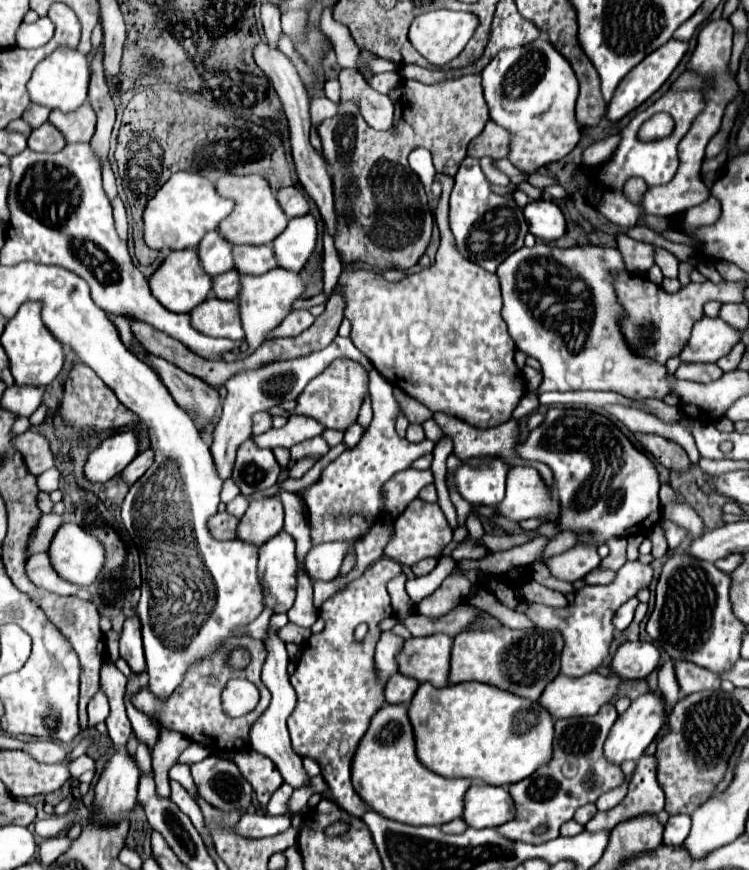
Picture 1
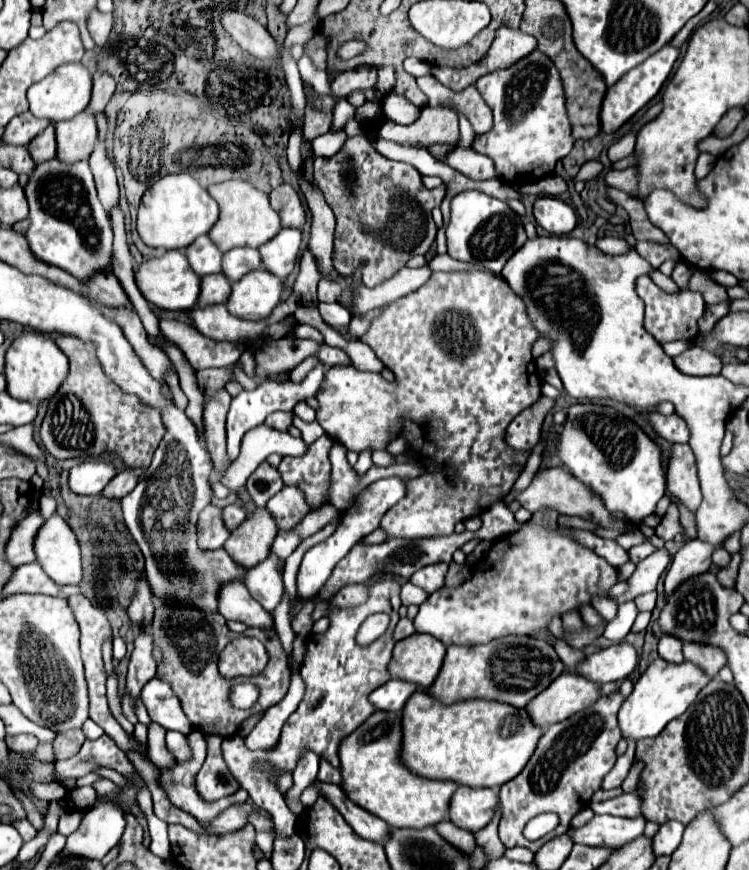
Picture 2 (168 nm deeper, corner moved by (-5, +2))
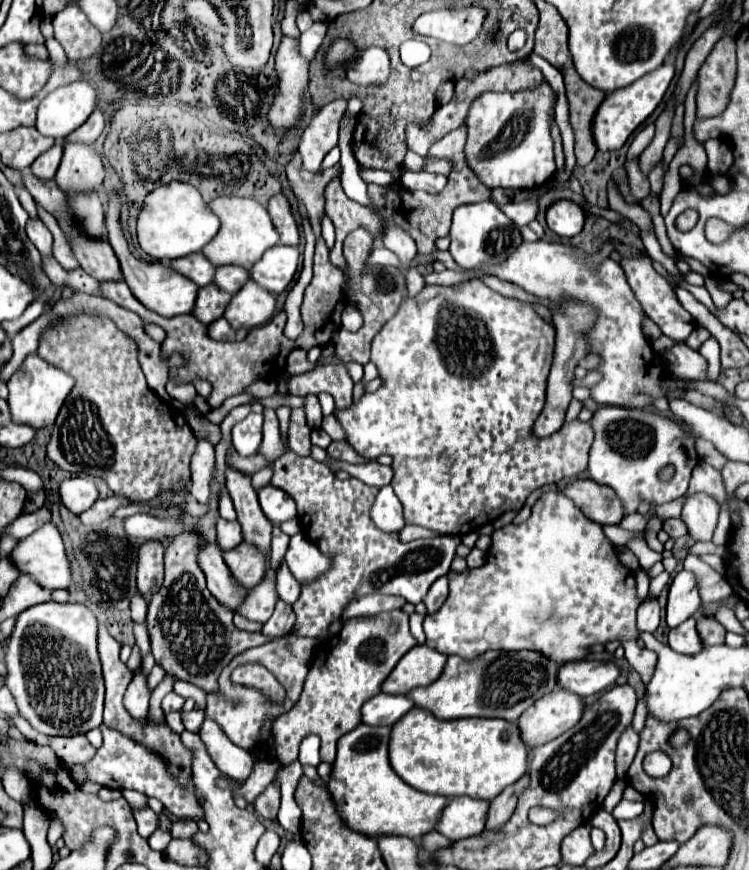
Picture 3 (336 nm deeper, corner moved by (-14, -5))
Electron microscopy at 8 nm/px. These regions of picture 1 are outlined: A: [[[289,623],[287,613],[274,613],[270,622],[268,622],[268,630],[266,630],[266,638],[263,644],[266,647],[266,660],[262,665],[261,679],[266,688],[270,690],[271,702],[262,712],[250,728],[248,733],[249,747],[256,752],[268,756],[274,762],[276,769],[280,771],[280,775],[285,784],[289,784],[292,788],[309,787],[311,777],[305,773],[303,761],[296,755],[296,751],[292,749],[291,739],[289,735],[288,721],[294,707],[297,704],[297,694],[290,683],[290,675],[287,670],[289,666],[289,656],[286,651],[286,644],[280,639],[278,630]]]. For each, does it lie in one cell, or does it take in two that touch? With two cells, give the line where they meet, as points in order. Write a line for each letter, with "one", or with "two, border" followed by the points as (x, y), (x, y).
A: one

